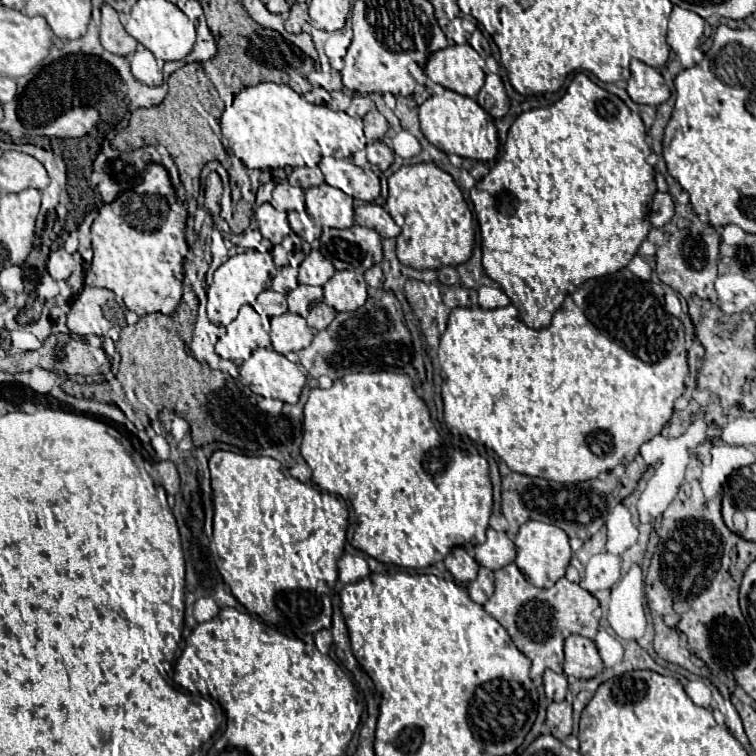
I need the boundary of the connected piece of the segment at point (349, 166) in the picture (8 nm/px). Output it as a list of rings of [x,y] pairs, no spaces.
[[[325,156],[319,164],[325,182],[333,188],[343,190],[351,198],[363,200],[363,202],[373,202],[379,196],[379,182],[369,178],[365,170],[355,166],[349,160],[337,160],[333,156]]]

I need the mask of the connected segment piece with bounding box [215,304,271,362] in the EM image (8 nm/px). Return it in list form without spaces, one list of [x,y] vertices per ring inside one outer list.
[[[245,304],[239,310],[239,316],[225,328],[223,336],[219,336],[215,352],[221,358],[241,362],[247,360],[255,348],[269,344],[269,334],[261,326],[259,314],[253,310],[253,306]]]

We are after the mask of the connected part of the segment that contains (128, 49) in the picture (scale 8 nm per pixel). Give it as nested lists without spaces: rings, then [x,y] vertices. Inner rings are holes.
[[[109,4],[101,6],[101,44],[119,56],[129,56],[137,48],[137,40],[125,32],[117,12]]]

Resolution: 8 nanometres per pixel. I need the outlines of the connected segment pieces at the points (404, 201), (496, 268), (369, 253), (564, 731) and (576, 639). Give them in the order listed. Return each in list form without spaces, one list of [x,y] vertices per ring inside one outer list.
[[[421,162],[411,166],[401,166],[397,172],[389,176],[389,196],[385,210],[391,214],[391,218],[401,226],[401,234],[397,236],[397,258],[417,270],[439,270],[441,266],[459,266],[471,258],[473,240],[475,240],[475,224],[471,210],[451,178],[445,170],[441,170],[433,162]]]
[[[575,74],[573,82],[567,88],[567,94],[559,102],[555,102],[553,106],[547,106],[547,108],[529,110],[529,112],[523,112],[517,116],[517,120],[509,128],[503,156],[497,160],[497,164],[490,169],[489,174],[473,186],[473,190],[470,191],[470,199],[473,203],[476,220],[479,222],[479,230],[481,230],[483,270],[491,280],[495,280],[503,288],[503,292],[509,296],[511,304],[519,310],[523,322],[529,328],[539,330],[539,328],[549,326],[555,310],[563,304],[565,296],[573,294],[575,288],[579,288],[589,278],[599,278],[599,276],[613,274],[613,272],[625,268],[627,262],[635,256],[639,244],[647,238],[647,234],[651,230],[649,210],[651,210],[651,200],[653,200],[653,194],[657,192],[657,188],[655,188],[653,166],[647,162],[651,148],[647,146],[645,136],[647,134],[645,134],[643,120],[639,118],[639,114],[631,112],[623,104],[621,98],[599,88],[585,74]]]
[[[359,224],[345,230],[325,230],[319,238],[321,254],[335,266],[335,270],[353,270],[363,274],[374,263],[383,260],[382,238],[375,230]]]
[[[567,700],[547,706],[547,726],[557,740],[565,740],[573,731],[573,709]]]
[[[569,636],[563,646],[565,652],[565,674],[575,678],[593,678],[603,672],[603,660],[597,654],[597,646],[593,640],[583,636]]]

